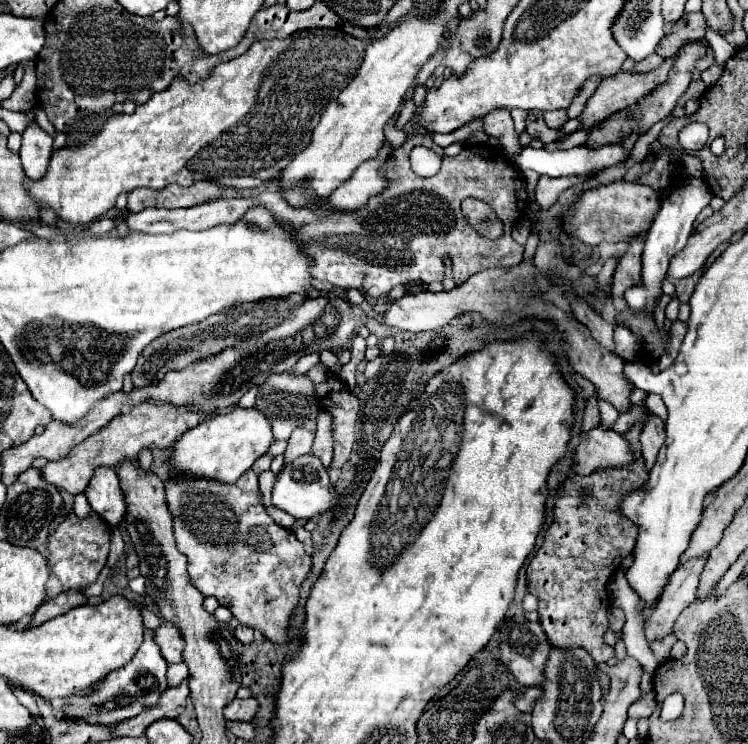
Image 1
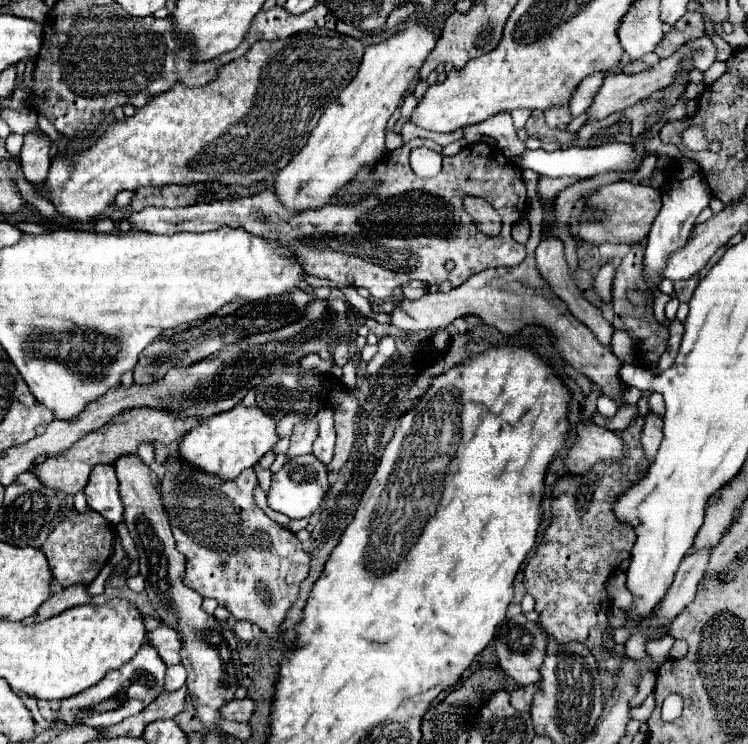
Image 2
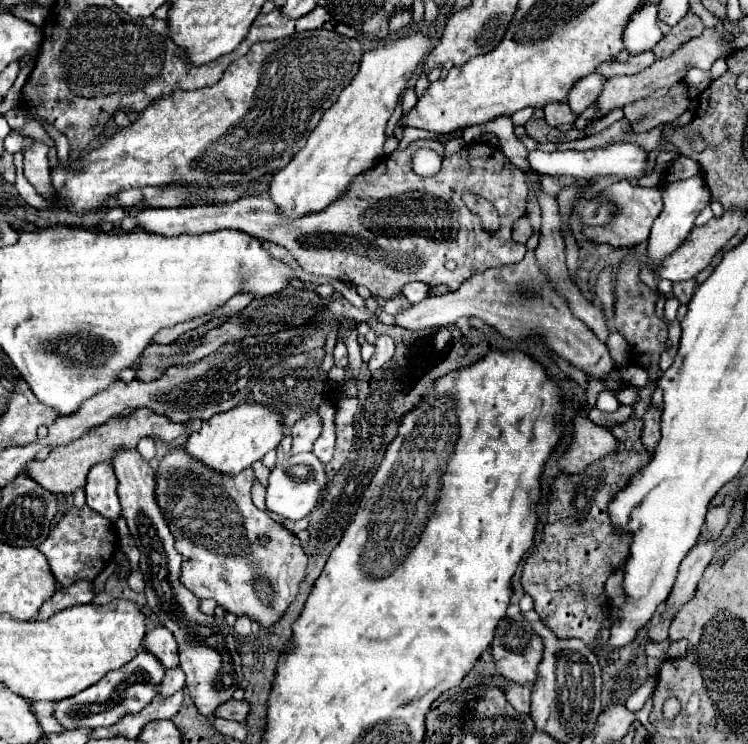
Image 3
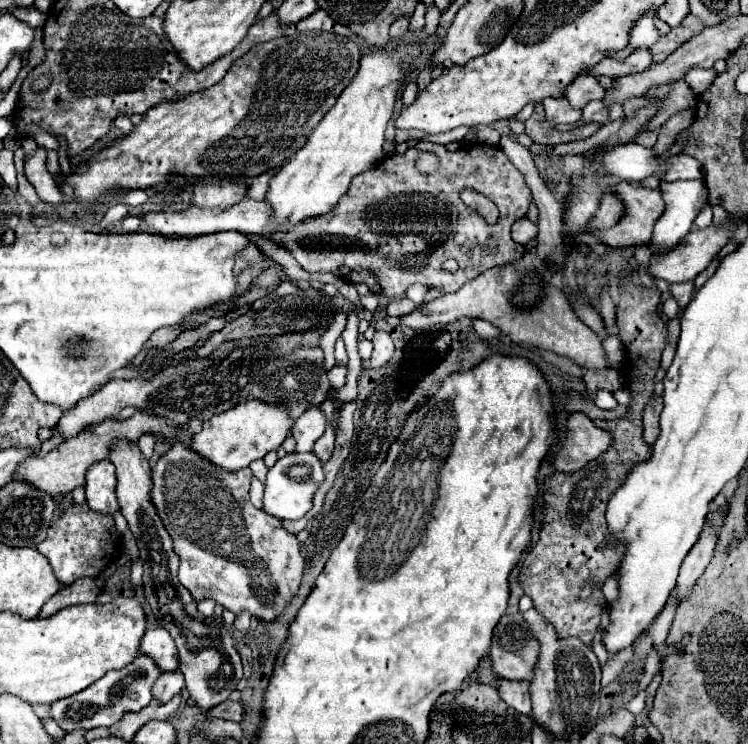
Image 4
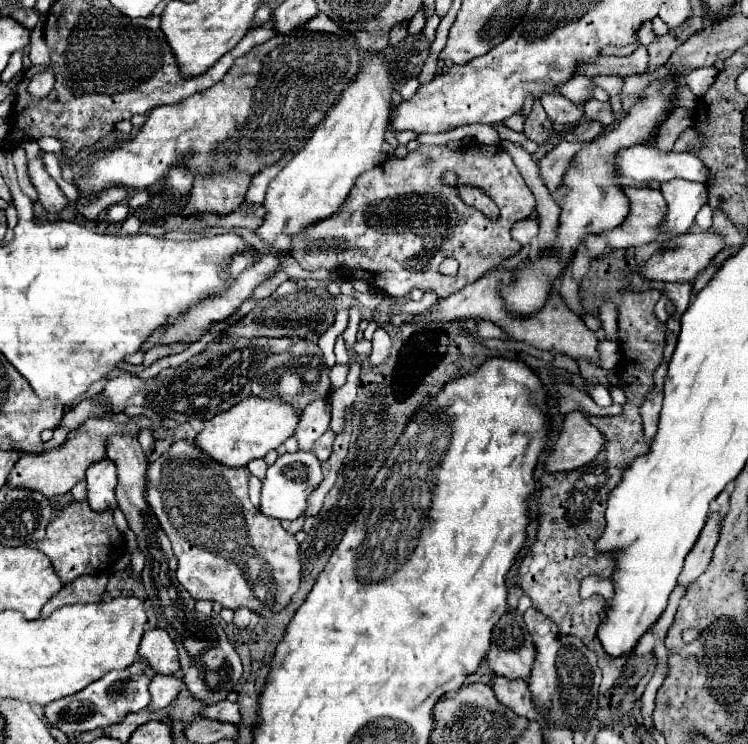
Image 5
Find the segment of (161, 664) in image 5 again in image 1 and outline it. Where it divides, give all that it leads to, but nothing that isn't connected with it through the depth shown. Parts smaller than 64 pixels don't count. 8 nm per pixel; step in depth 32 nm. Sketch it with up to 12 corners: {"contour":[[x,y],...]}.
{"contour":[[160,624],[154,642],[168,664],[180,662],[184,638],[172,624]]}

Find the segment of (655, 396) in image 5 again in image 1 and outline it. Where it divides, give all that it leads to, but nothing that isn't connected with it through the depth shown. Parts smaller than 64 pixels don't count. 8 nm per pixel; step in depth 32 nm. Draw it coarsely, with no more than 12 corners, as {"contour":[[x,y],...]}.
{"contour":[[650,414],[640,434],[646,468],[664,444],[664,422]]}

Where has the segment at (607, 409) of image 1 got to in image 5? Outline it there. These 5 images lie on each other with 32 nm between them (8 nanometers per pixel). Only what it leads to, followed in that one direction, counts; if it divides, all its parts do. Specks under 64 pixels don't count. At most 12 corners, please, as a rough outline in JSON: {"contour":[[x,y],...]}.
{"contour":[[586,384],[586,392],[598,406],[610,406],[608,388]]}

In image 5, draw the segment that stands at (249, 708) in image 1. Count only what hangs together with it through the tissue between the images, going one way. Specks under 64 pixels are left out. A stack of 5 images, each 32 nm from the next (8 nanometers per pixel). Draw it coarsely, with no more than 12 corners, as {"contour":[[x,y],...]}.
{"contour":[[228,700],[202,706],[198,716],[238,724],[238,704]]}

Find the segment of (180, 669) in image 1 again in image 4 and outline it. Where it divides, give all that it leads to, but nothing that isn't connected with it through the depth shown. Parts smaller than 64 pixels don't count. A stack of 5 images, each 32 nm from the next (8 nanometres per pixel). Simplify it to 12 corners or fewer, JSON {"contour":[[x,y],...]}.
{"contour":[[180,670],[166,672],[152,686],[160,704],[172,700],[184,686]]}

